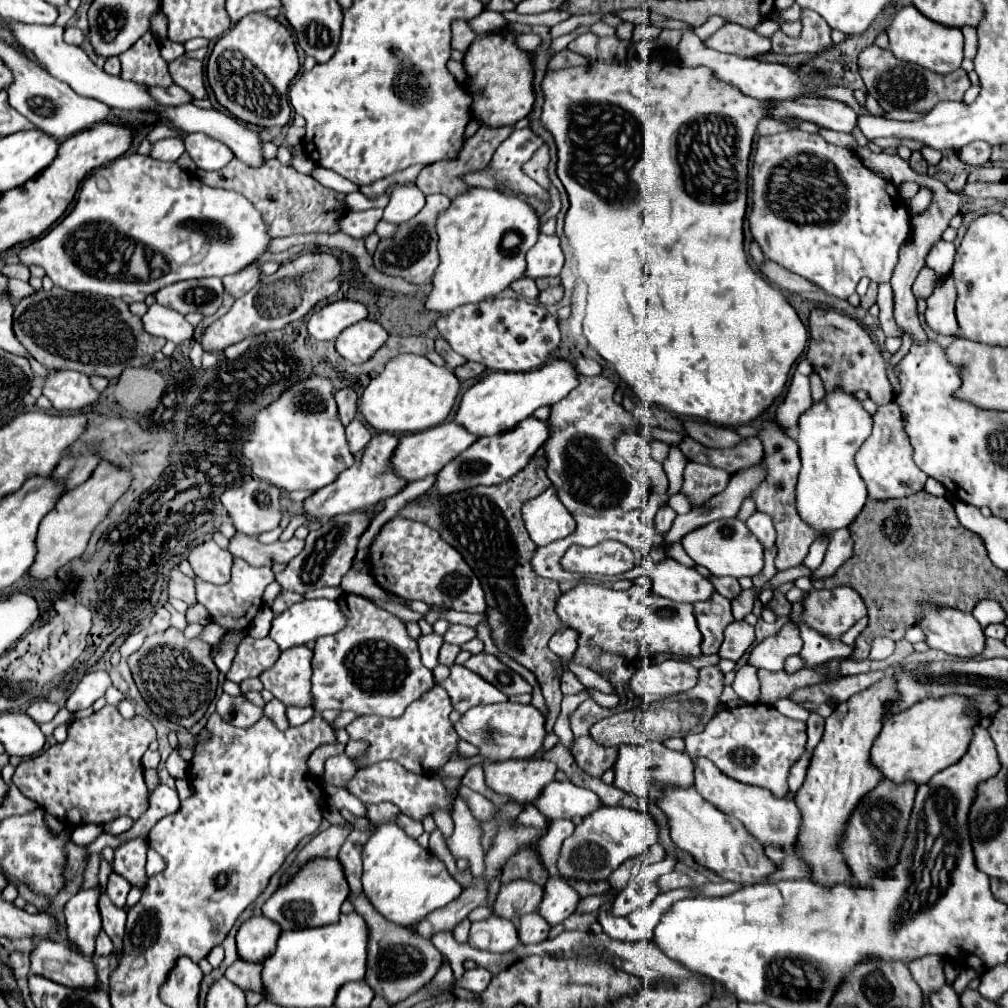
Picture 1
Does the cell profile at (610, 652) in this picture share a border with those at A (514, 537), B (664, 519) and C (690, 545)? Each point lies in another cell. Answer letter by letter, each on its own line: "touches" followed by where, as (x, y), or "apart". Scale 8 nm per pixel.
A: touches (555, 611)
B: apart
C: apart

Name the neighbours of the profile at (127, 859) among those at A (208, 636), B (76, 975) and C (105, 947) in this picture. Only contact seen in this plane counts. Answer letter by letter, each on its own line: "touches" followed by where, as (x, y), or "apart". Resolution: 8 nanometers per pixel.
A: apart
B: apart
C: apart

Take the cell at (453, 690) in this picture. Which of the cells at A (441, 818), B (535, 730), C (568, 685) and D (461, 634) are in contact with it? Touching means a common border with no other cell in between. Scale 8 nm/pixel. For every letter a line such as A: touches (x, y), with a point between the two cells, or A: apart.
A: apart
B: touches (484, 704)
C: apart
D: apart

